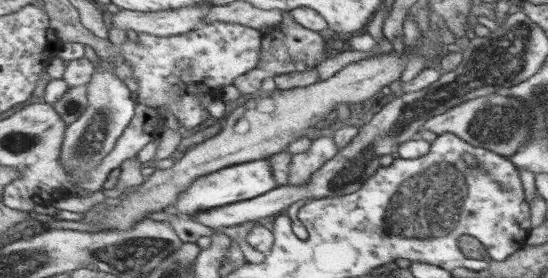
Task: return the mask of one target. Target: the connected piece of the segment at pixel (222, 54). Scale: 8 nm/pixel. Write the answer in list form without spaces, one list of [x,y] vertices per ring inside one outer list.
[[[214,22],[213,24],[203,25],[191,32],[171,37],[153,36],[151,34],[138,34],[139,41],[131,42],[127,40],[120,45],[121,54],[129,62],[130,76],[137,84],[137,90],[132,93],[135,100],[135,117],[124,131],[113,149],[113,153],[105,158],[97,170],[91,170],[88,177],[88,190],[101,190],[103,184],[107,182],[109,174],[119,168],[124,160],[136,158],[137,154],[149,144],[149,142],[161,141],[163,132],[167,130],[164,122],[166,114],[170,113],[177,119],[179,125],[186,129],[197,126],[205,126],[211,121],[211,114],[203,108],[203,96],[210,96],[214,99],[222,100],[223,92],[231,85],[235,87],[235,80],[239,76],[247,75],[247,72],[255,70],[259,66],[259,59],[263,52],[263,31],[248,26],[233,23]]]

